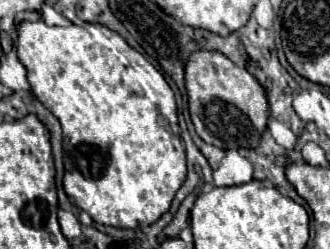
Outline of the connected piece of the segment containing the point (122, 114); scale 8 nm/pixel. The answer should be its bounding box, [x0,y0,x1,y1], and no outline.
[18,20,186,228]

